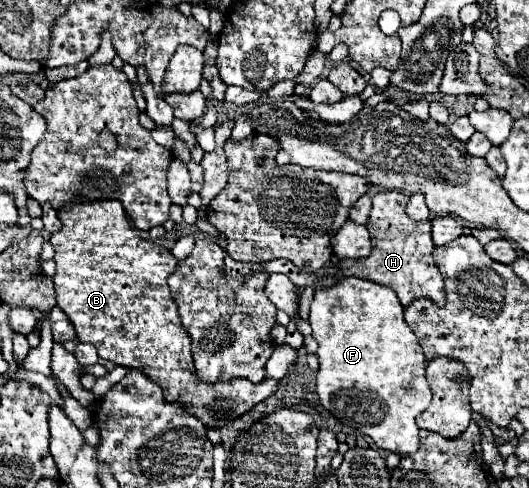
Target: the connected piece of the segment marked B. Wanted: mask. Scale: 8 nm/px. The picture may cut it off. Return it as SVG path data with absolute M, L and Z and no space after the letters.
M97 201L97 203L75 203L67 205L59 211L59 219L63 223L61 231L51 235L51 245L55 249L57 271L53 275L57 305L71 319L77 339L81 343L91 343L97 347L101 359L107 359L115 365L127 369L139 369L143 375L153 379L165 395L165 401L181 403L191 415L195 415L205 427L215 429L221 423L239 419L245 411L251 411L257 403L265 401L269 395L277 391L277 379L265 379L261 383L251 383L247 379L233 379L227 383L203 383L193 367L191 357L191 339L183 325L179 323L177 305L173 301L171 289L167 285L167 277L177 269L177 259L165 247L145 241L137 237L131 229L121 201Z

